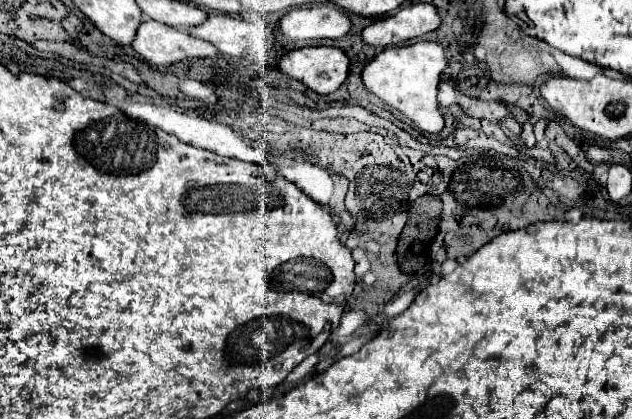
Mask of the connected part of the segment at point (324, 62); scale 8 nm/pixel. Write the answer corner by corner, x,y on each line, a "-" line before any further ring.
303,47
283,53
275,69
303,81
315,93
327,95
347,79
349,59
337,47

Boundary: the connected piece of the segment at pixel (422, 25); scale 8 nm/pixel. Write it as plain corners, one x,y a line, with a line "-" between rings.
417,3
399,9
395,15
383,17
363,29
363,41
373,47
397,45
407,39
415,39
423,33
437,29
441,19
429,3

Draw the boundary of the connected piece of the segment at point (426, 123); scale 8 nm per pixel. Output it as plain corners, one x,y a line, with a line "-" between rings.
417,41
413,45
387,47
385,51
377,53
363,67
361,77
363,77
363,85
367,87
367,91
375,93
389,107
401,111
421,131
439,133
443,129
443,117
437,105
437,85
439,85
439,75
443,73
445,65
447,65
447,59
439,43

